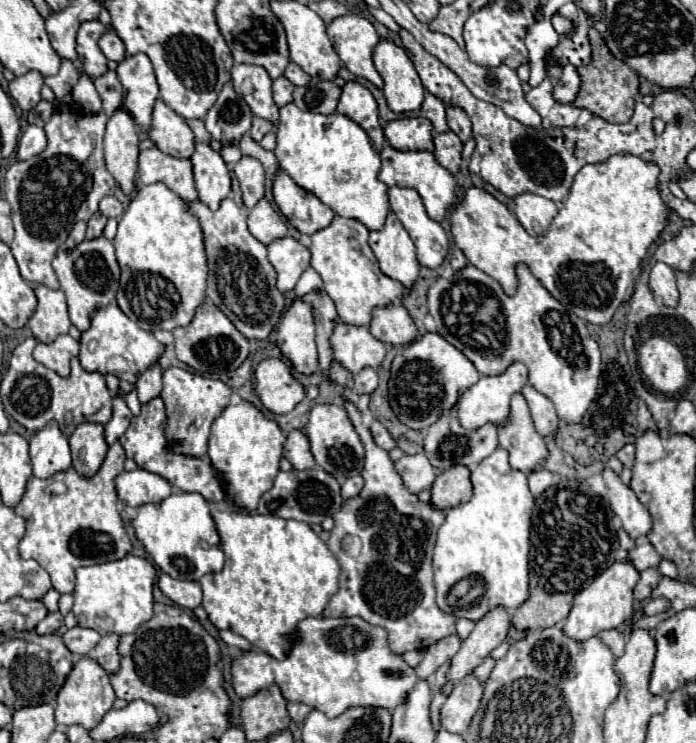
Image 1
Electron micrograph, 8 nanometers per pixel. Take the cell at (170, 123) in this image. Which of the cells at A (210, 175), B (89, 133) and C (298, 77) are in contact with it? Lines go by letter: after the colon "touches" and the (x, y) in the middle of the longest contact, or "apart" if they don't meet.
A: touches (193, 149)
B: apart
C: apart

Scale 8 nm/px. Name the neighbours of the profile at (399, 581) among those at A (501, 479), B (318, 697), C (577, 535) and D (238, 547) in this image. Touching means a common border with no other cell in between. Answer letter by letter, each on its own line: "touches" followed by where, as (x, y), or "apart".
A: touches (433, 571)
B: touches (370, 625)
C: apart
D: touches (338, 578)

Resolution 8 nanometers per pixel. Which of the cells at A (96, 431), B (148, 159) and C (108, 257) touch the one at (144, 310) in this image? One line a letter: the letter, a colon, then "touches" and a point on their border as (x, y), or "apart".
A: apart
B: touches (166, 187)
C: touches (119, 270)

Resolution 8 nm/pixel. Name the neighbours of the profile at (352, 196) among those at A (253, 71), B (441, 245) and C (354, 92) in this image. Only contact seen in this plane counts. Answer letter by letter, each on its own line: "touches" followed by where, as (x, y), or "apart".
A: touches (278, 118)
B: touches (388, 198)
C: touches (360, 127)

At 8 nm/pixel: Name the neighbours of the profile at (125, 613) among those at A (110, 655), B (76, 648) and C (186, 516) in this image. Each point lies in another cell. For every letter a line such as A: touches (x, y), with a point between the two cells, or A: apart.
A: touches (111, 633)
B: touches (91, 628)
C: touches (152, 562)

